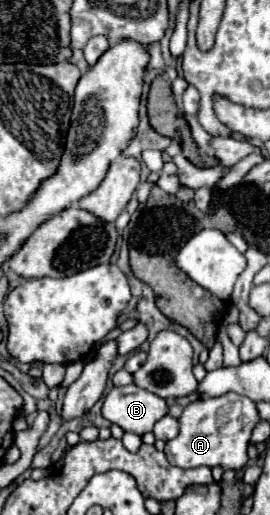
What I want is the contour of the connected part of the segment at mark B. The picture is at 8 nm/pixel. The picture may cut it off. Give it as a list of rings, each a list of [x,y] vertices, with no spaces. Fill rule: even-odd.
[[[134,384],[112,388],[102,404],[102,416],[124,432],[138,436],[152,432],[154,424],[168,412],[166,402]]]

